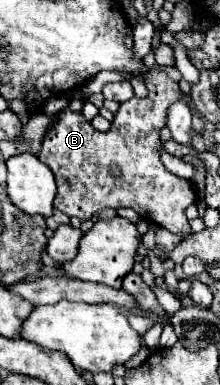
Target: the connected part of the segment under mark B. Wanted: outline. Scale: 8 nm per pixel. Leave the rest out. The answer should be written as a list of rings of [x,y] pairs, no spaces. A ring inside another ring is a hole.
[[[150,69],[146,73],[146,87],[148,87],[146,97],[142,97],[142,99],[132,97],[132,99],[120,103],[120,109],[112,121],[112,127],[106,133],[98,133],[82,117],[82,113],[74,113],[70,109],[60,111],[56,115],[52,127],[48,127],[48,131],[42,139],[42,149],[40,149],[38,159],[44,161],[44,165],[48,165],[56,177],[58,193],[54,199],[54,207],[58,211],[86,221],[104,207],[114,207],[114,209],[132,207],[138,215],[142,215],[142,219],[154,221],[160,227],[168,229],[170,233],[176,233],[176,235],[182,235],[182,239],[188,239],[192,229],[188,225],[184,209],[194,203],[194,187],[190,181],[180,179],[180,177],[172,175],[170,171],[166,171],[166,167],[160,161],[160,149],[163,149],[160,130],[166,125],[166,109],[170,107],[170,103],[174,103],[174,99],[180,99],[182,91],[180,91],[178,83],[172,81],[168,77],[168,73],[164,73],[162,69]],[[112,167],[120,169],[118,177],[112,175]]]

